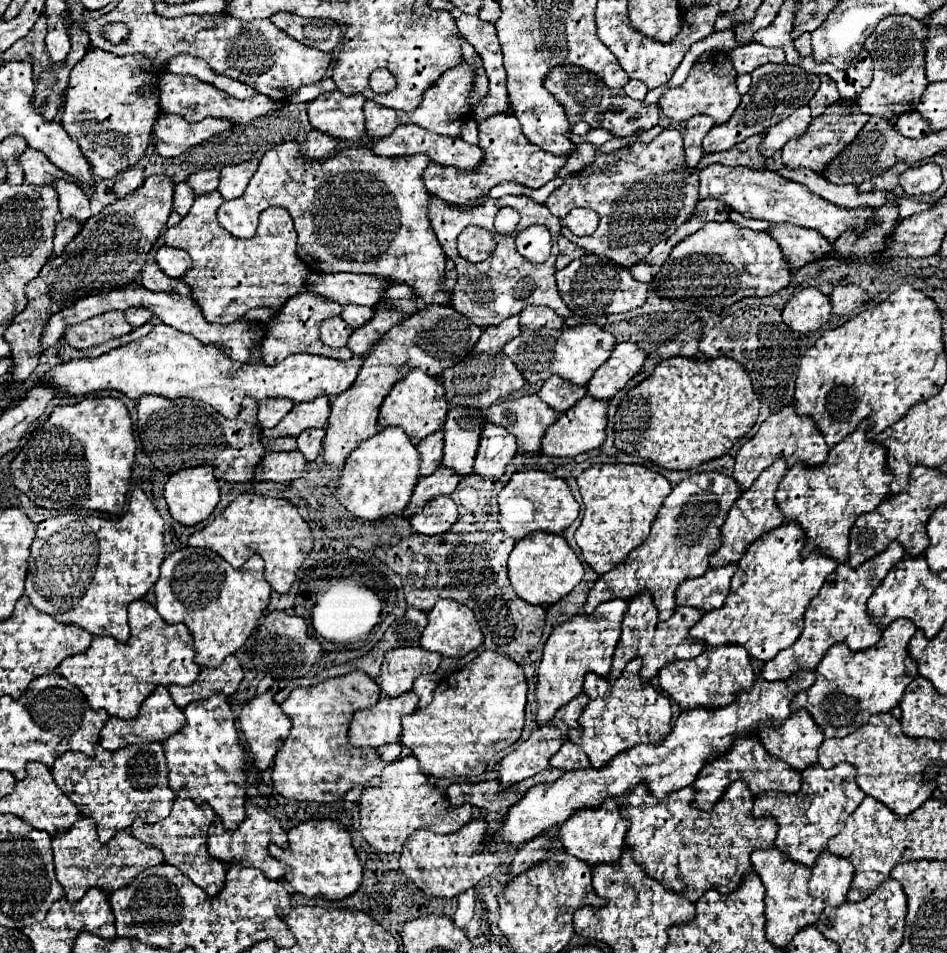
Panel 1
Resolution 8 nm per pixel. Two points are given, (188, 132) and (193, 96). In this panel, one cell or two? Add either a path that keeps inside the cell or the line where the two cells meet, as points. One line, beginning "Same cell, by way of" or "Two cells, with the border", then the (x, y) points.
Two cells, with the border (160, 112), (182, 115), (184, 119), (191, 122), (203, 121), (206, 117), (210, 116), (232, 119), (237, 124)

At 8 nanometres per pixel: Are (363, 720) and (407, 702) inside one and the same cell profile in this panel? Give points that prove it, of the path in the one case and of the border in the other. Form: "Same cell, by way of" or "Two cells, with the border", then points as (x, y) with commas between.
Same cell, by way of (397, 702)

